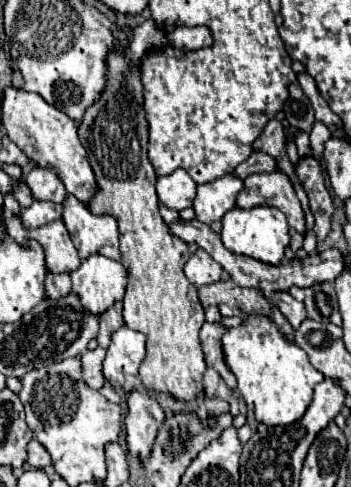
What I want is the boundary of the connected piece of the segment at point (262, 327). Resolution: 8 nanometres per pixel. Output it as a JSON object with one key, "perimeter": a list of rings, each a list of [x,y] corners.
{"perimeter":[[[260,315],[244,317],[244,325],[228,329],[222,345],[226,363],[238,379],[238,391],[260,423],[268,427],[290,425],[306,413],[314,385],[320,383],[324,375],[312,367],[304,349],[284,339],[272,319]]]}

